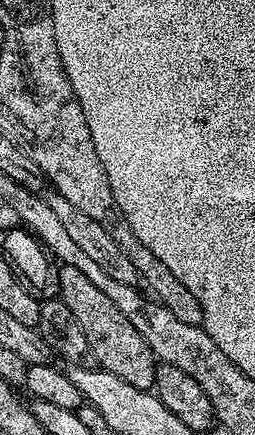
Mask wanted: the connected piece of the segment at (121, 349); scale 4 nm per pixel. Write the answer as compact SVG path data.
M64 264L57 272L57 296L65 302L65 306L69 306L69 310L73 310L73 318L77 318L81 325L98 367L109 374L117 374L117 378L121 378L121 382L129 382L129 386L154 389L157 361L153 350L149 350L149 342L137 334L133 322L129 322L129 318L125 318L125 314L113 306L108 295L97 290L80 270Z

